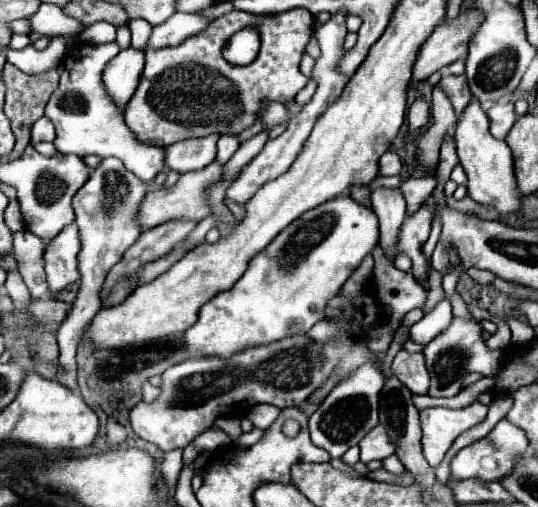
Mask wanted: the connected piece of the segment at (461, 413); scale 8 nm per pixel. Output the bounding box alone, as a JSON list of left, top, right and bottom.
[420,402,488,468]

